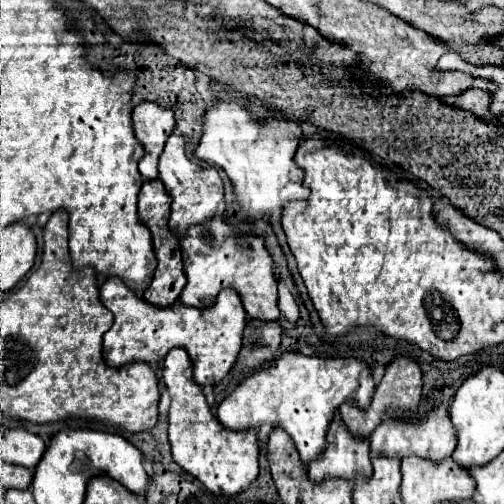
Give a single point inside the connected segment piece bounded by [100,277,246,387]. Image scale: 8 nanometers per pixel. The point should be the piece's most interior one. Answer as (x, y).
(213, 337)

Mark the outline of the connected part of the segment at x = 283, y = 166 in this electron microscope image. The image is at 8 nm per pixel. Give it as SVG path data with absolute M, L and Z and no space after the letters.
M218 101L204 115L204 133L194 155L220 167L228 175L236 203L240 205L238 219L270 219L276 209L282 211L290 201L304 201L310 195L310 191L302 187L302 171L294 163L300 137L300 125L280 113L258 121L242 105Z

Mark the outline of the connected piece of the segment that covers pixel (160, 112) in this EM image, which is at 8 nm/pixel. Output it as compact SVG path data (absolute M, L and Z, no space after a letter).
M140 103L132 111L136 139L144 145L144 157L138 163L144 181L154 181L158 175L158 157L166 139L174 131L174 113L156 103Z

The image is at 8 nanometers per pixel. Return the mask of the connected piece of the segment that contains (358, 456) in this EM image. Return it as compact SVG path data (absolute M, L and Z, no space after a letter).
M338 411L330 423L326 437L328 443L324 457L308 465L308 479L312 483L322 483L326 479L344 479L354 483L358 477L372 477L368 443L356 443L356 439L348 439Z

